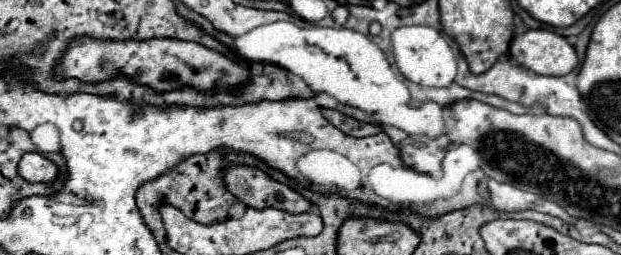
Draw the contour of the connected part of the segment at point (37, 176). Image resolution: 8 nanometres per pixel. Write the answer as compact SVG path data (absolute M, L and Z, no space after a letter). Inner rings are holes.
M25 153L19 163L19 175L31 183L49 183L57 177L57 167L39 153Z

